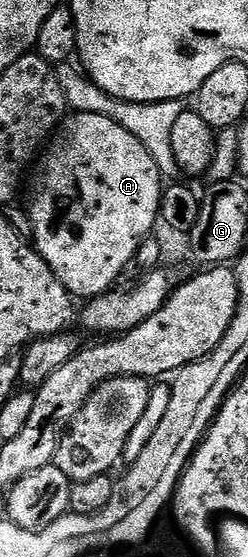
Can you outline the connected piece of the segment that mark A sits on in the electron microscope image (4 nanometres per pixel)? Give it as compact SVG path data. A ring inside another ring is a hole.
M96 113L67 114L66 118L62 121L61 127L58 128L53 138L49 140L48 146L45 148L37 167L33 172L33 175L35 174L34 184L30 187L30 207L28 206L33 246L36 248L38 254L41 255L42 260L54 270L54 275L66 286L66 290L70 292L71 296L77 297L79 300L82 298L82 301L89 301L94 296L102 295L105 291L111 290L117 284L114 282L125 273L126 266L129 268L133 264L134 257L137 250L140 249L143 240L153 232L150 230L153 229L154 222L156 224L159 222L162 209L164 176L159 171L152 153L148 153L148 149L144 149L144 145L140 145L140 141L136 141L136 137L132 137L132 133L128 133L128 129L124 129L116 121L112 121L108 117L97 115Z

